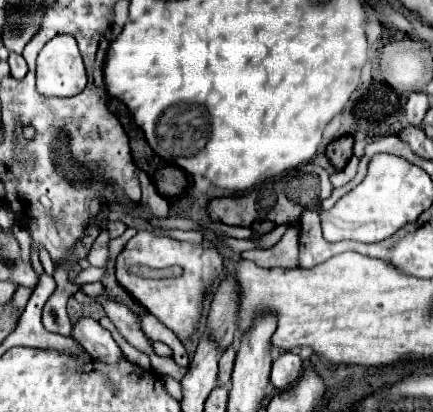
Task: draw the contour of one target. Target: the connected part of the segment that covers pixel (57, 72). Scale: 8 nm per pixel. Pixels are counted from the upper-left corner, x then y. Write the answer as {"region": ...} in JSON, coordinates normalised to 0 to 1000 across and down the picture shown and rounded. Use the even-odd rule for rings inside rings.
{"region":[[[129,87],[92,121],[83,204],[102,233],[152,238],[194,218],[199,175],[171,87]]]}

